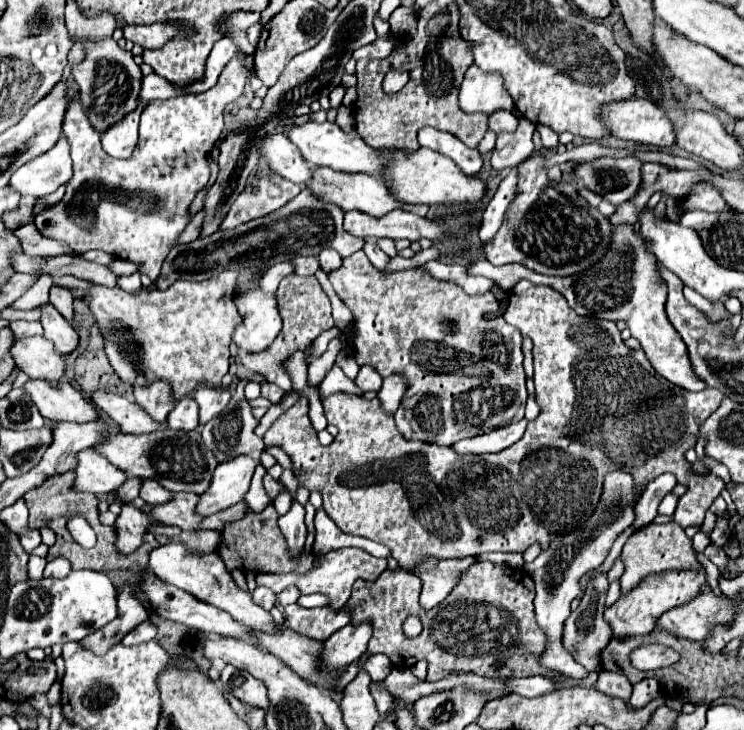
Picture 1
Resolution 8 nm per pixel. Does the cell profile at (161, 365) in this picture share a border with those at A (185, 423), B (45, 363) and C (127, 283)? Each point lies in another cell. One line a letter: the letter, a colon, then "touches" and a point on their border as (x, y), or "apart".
A: touches (183, 397)
B: apart
C: touches (124, 289)

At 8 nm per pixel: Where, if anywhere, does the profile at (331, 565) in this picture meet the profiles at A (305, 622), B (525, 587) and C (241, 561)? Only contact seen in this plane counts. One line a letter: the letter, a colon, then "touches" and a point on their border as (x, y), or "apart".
A: touches (334, 608)
B: touches (365, 580)
C: touches (285, 574)

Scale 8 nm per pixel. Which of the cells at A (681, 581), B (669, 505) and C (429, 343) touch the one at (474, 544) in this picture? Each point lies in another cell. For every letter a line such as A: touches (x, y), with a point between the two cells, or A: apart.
A: touches (660, 572)
B: touches (676, 506)
C: touches (422, 441)

